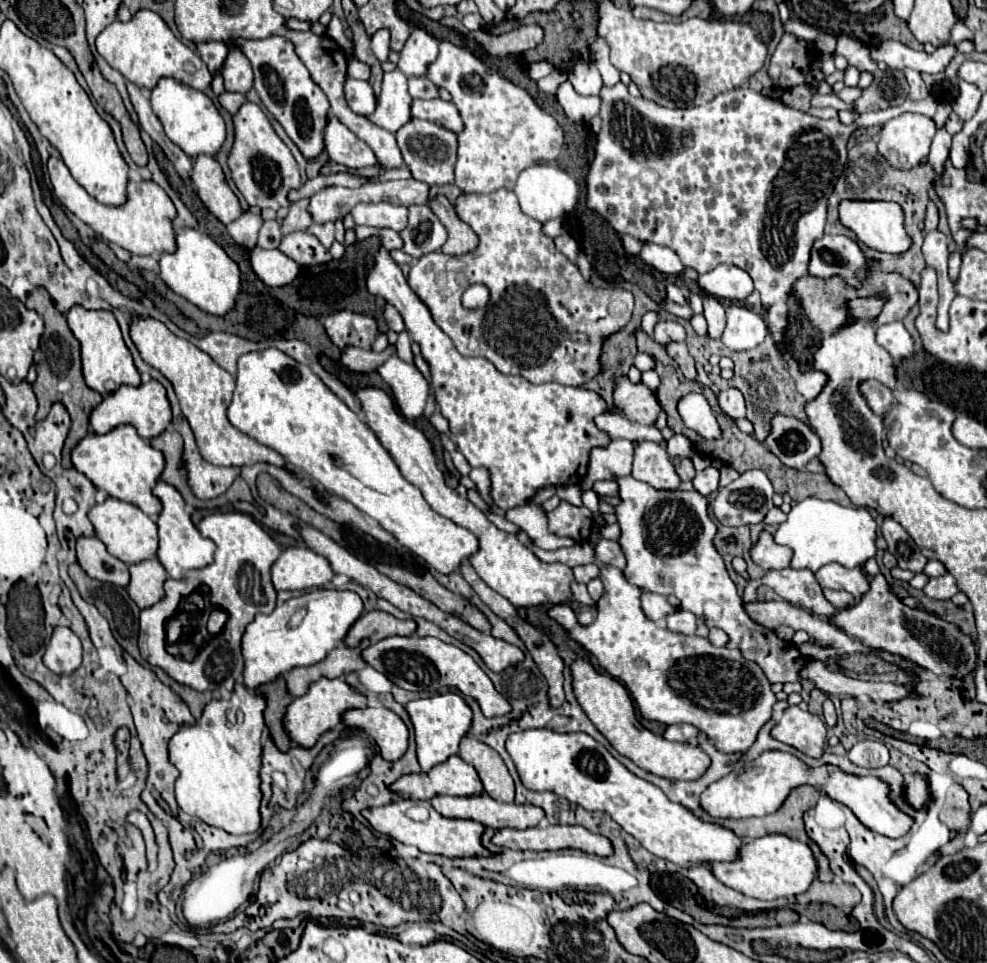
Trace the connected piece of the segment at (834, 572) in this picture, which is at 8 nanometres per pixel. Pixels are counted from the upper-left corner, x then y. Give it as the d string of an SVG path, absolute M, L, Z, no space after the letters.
M828 563L816 571L816 579L824 589L834 589L834 591L844 589L852 593L856 599L870 589L870 581L864 573L864 567L846 569L838 563Z

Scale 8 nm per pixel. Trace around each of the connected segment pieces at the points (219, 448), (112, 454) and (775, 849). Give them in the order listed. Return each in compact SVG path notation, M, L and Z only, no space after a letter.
M134 317L130 335L132 335L132 341L136 343L142 359L148 365L152 365L154 369L158 369L174 385L182 413L188 419L188 423L194 431L198 449L208 463L244 467L244 465L254 465L254 463L264 461L264 463L270 463L270 465L290 471L288 463L284 461L284 457L280 453L276 453L270 447L260 445L256 439L238 431L228 421L226 409L228 409L228 405L232 401L232 393L234 393L234 377L228 371L224 371L220 365L216 365L196 345L188 343L186 339L176 337L164 323L156 321L156 319Z
M120 425L112 429L108 435L88 433L74 447L72 463L80 473L84 473L96 485L96 489L102 489L110 497L140 507L152 519L160 515L162 503L152 493L152 489L164 471L164 455L162 451L154 449L146 439L142 439L132 425Z
M766 835L744 843L736 863L712 863L712 873L724 885L756 899L780 899L804 893L818 875L818 861L808 843L786 835Z

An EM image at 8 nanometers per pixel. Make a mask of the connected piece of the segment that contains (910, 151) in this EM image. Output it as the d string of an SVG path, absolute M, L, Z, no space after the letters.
M904 113L898 115L882 125L882 131L878 135L878 153L894 167L900 171L908 171L914 165L918 165L922 159L928 157L932 135L936 133L934 121L930 117L924 117L920 113Z

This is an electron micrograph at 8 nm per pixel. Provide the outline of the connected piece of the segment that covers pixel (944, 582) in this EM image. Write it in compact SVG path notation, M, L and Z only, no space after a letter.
M944 573L940 577L932 577L926 583L924 593L932 599L952 599L952 595L958 593L958 585L956 585L956 579L950 573Z

